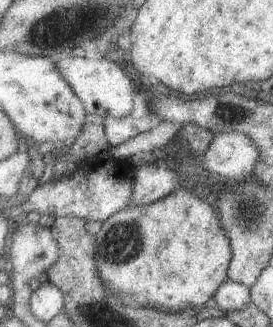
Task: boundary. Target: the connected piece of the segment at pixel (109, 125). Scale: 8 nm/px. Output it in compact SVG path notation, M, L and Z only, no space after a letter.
M150 113L140 119L134 116L106 117L105 129L112 147L118 146L139 134L152 130L158 122L154 114Z

